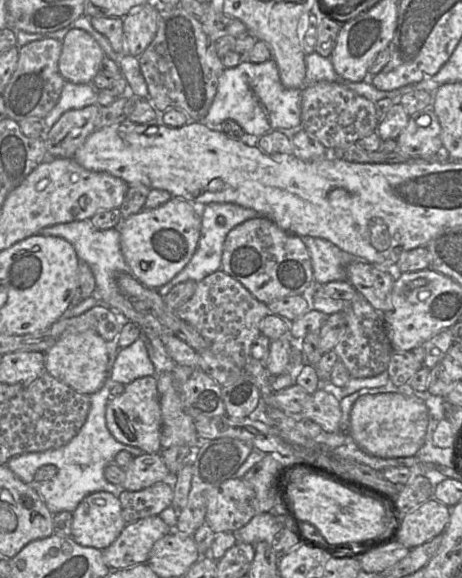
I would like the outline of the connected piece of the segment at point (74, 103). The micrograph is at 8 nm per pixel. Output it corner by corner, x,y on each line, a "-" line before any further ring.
65,81
56,105
42,119
43,124
50,129
66,111
81,109
96,103
97,92
90,84
74,84

